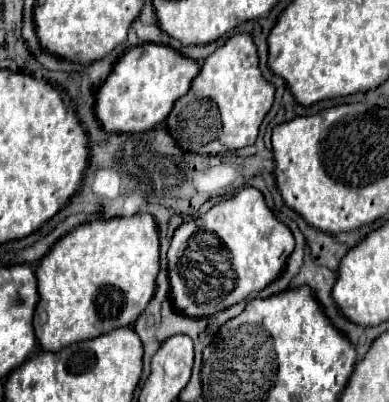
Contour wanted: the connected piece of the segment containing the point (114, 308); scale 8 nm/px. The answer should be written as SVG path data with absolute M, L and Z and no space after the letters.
M152 214L80 224L40 260L36 272L40 302L34 316L38 344L48 352L56 352L118 326L132 326L156 292L158 268L160 234Z

